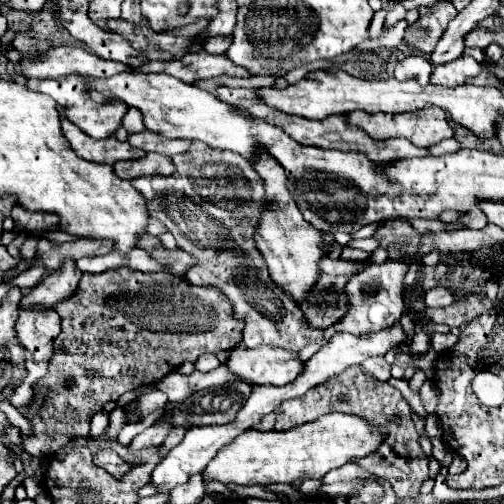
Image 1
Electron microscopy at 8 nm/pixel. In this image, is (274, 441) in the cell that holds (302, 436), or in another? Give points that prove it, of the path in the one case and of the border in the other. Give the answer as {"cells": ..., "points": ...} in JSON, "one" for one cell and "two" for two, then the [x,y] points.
{"cells":"one","points":[[290,446]]}

